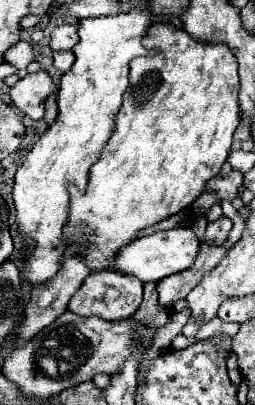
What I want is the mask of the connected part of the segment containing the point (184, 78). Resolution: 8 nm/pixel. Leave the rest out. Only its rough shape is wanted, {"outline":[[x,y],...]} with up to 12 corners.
{"outline":[[153,23],[115,131],[69,189],[103,271],[189,207],[239,125],[227,45]]}

